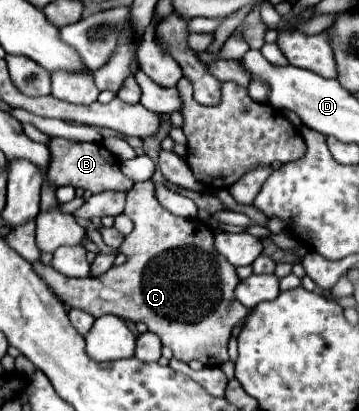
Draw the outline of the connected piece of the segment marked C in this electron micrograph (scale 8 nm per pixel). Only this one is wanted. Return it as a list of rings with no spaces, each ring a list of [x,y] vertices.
[[[142,181],[134,183],[130,191],[126,191],[126,209],[124,213],[134,221],[134,231],[124,239],[120,253],[126,255],[126,263],[120,267],[112,267],[108,273],[100,277],[86,279],[68,279],[54,271],[50,265],[40,261],[32,263],[32,269],[46,281],[46,285],[60,297],[64,305],[78,307],[94,317],[116,315],[122,319],[130,319],[134,323],[144,321],[148,331],[156,333],[162,339],[164,347],[170,347],[174,357],[188,363],[198,359],[206,367],[220,367],[228,361],[228,339],[232,335],[234,325],[248,313],[242,303],[234,299],[234,287],[240,283],[234,267],[214,251],[214,231],[200,219],[186,219],[166,211],[154,197],[154,183]]]

